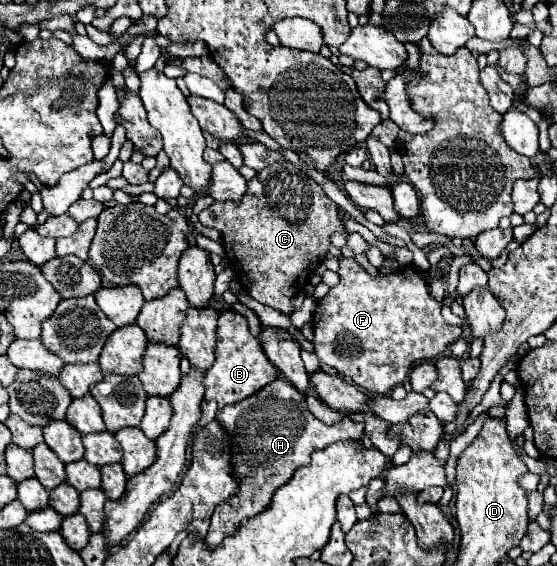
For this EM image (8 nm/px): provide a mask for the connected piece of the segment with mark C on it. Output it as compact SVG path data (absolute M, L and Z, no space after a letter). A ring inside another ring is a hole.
M285 163L285 167L275 165L271 169L263 169L249 183L245 197L239 203L221 203L215 201L209 209L199 213L199 221L205 227L215 227L223 233L223 247L229 259L229 267L235 273L235 279L241 287L259 303L269 305L281 313L293 311L293 297L303 291L311 273L321 265L329 251L329 239L335 233L347 233L343 219L339 219L339 207L325 195L319 183L305 175L303 169L293 163Z

